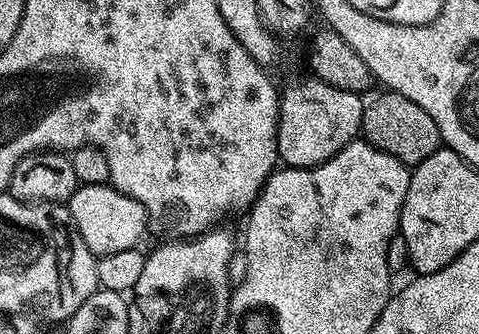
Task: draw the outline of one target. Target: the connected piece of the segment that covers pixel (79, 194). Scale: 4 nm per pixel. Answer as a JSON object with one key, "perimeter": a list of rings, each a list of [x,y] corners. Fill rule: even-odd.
{"perimeter":[[[81,184],[76,192],[69,198],[67,203],[69,216],[77,235],[85,241],[89,251],[95,256],[110,254],[111,252],[123,252],[140,247],[141,237],[145,234],[147,227],[147,215],[143,204],[123,192],[119,192],[112,184]]]}

